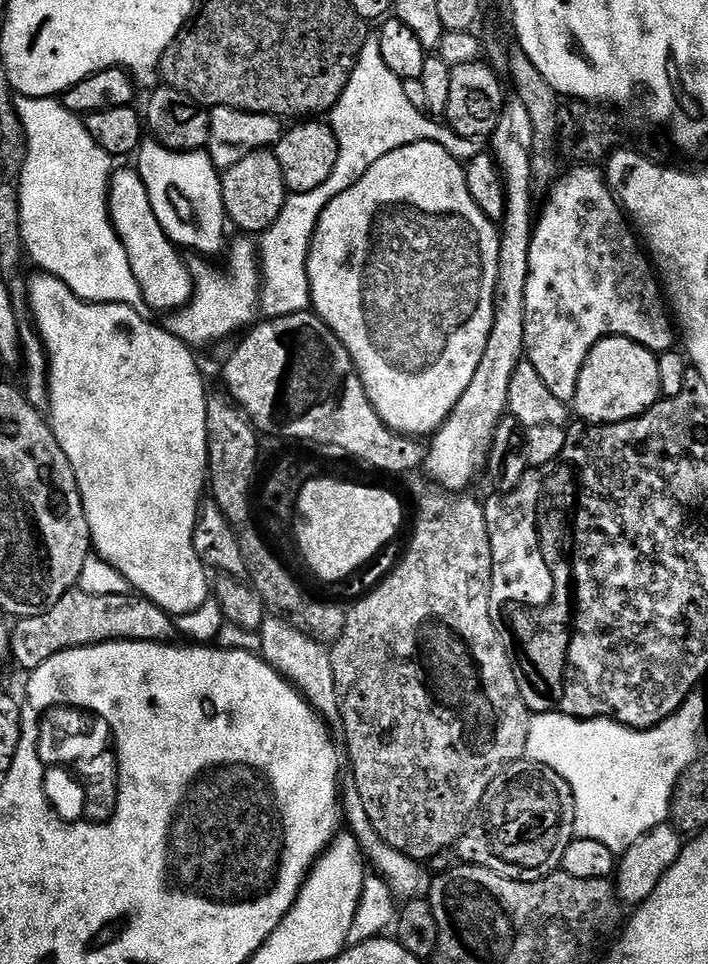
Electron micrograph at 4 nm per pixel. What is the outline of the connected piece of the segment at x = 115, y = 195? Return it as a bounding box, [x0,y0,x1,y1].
[109,167,196,312]

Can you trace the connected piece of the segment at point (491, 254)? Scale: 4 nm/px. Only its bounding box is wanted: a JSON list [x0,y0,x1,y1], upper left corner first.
[314,140,501,438]

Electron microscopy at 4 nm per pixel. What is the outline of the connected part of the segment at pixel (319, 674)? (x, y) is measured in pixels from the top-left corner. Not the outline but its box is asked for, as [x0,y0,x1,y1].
[262,619,342,722]

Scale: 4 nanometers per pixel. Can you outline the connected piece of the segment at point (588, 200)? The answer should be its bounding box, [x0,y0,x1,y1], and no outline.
[524,168,672,402]

